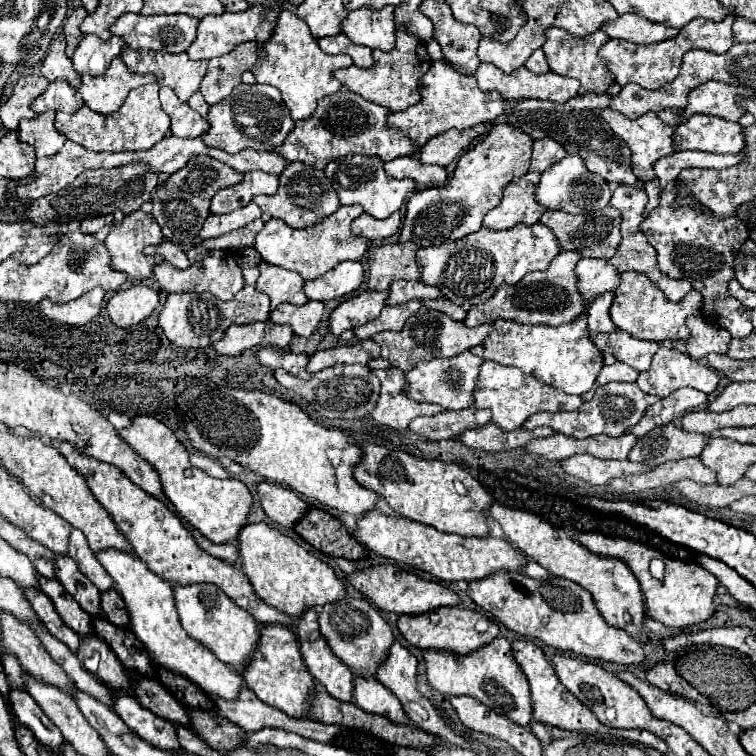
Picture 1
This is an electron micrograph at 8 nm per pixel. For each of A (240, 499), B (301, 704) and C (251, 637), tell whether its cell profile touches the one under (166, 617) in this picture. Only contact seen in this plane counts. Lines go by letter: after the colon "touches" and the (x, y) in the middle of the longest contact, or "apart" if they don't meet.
A: apart
B: touches (241, 676)
C: touches (193, 637)

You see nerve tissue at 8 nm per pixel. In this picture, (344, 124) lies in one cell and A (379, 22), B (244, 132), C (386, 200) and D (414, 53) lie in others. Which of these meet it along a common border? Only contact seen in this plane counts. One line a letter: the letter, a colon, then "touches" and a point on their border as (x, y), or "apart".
A: apart
B: touches (285, 138)
C: touches (355, 154)
D: touches (368, 99)

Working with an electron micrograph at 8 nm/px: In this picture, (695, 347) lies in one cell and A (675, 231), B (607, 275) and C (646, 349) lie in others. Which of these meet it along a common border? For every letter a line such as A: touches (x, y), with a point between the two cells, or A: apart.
A: touches (717, 324)
B: apart
C: apart

